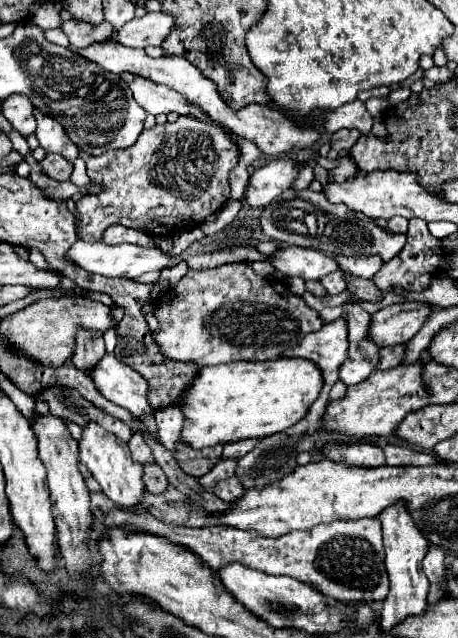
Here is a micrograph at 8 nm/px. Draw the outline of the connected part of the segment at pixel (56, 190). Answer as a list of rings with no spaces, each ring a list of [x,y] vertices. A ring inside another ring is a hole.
[[[29,151],[25,157],[25,163],[31,167],[31,175],[29,179],[35,181],[49,197],[55,197],[55,199],[69,199],[69,197],[75,197],[81,193],[81,187],[77,187],[75,183],[71,181],[53,181],[51,177],[47,177],[41,167],[39,167],[39,161],[35,161],[33,153]]]

